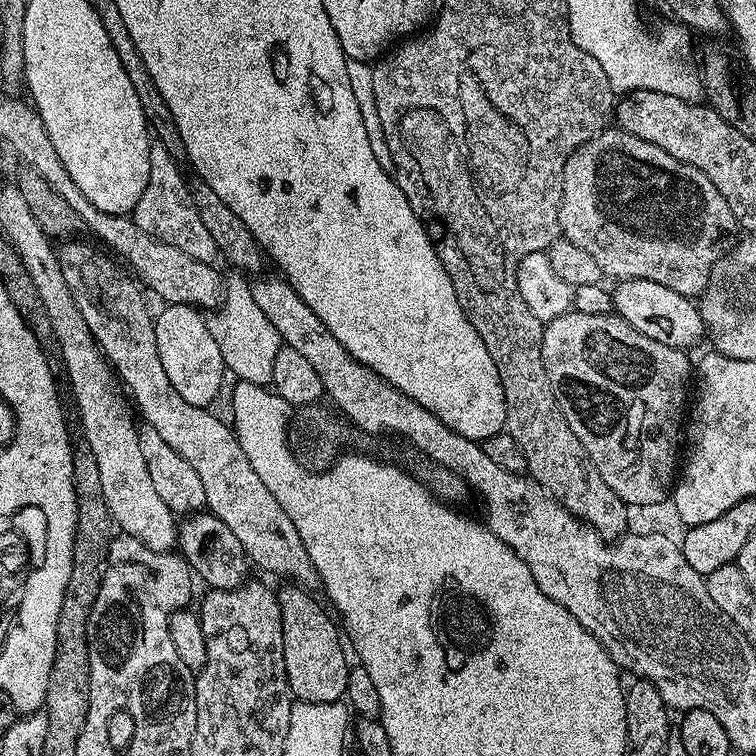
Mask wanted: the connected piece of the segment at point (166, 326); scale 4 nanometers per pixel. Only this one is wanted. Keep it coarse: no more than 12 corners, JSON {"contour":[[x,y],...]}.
{"contour":[[168,304],[154,318],[166,378],[209,407],[224,359],[201,311]]}

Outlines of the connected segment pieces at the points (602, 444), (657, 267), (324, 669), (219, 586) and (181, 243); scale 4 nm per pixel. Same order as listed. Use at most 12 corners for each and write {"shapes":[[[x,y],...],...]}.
{"shapes":[[[615,314],[545,323],[562,414],[619,496],[673,491],[694,364]],[[619,130],[564,161],[560,232],[687,293],[734,228],[702,170]],[[294,584],[277,591],[289,693],[339,703],[339,627]],[[211,512],[177,525],[189,569],[213,591],[246,581],[250,561]],[[150,146],[150,178],[130,213],[200,264],[214,238],[166,146]]]}

